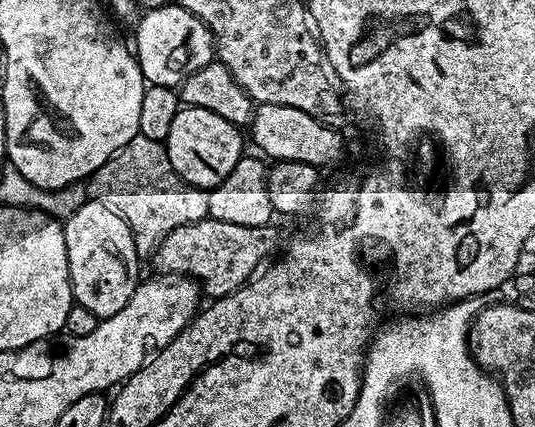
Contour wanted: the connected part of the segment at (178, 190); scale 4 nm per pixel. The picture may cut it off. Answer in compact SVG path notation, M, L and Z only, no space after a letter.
M138 134L122 146L86 183L93 200L110 206L130 226L136 243L136 253L142 258L151 257L157 246L178 226L197 224L208 216L208 192L195 188L176 173L170 154L163 143L152 136Z

